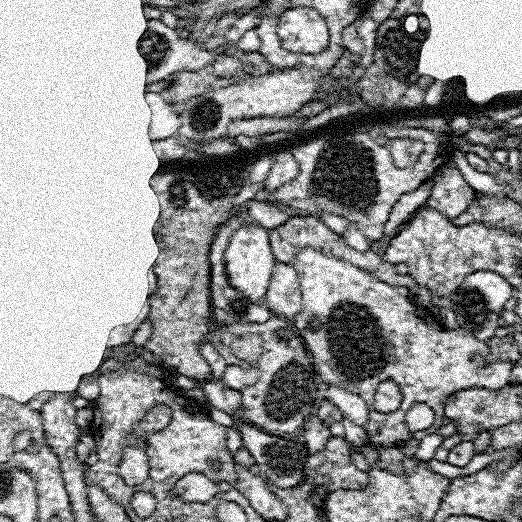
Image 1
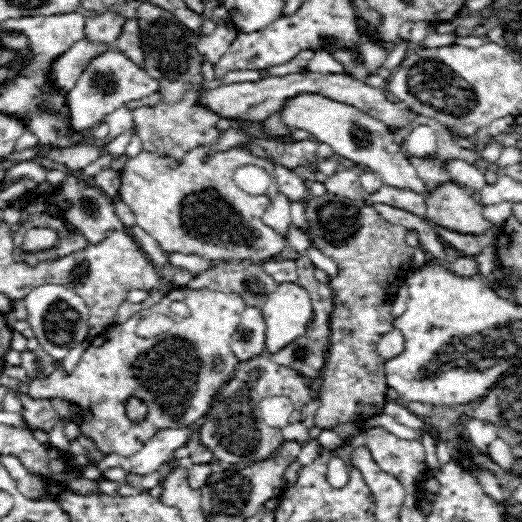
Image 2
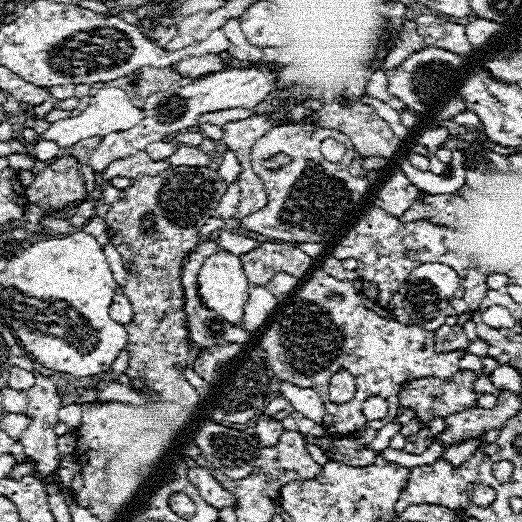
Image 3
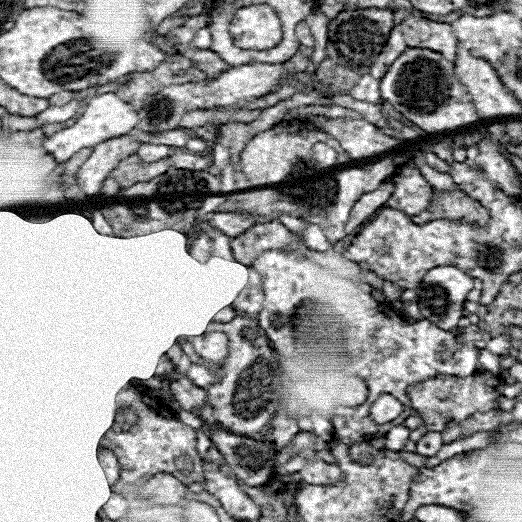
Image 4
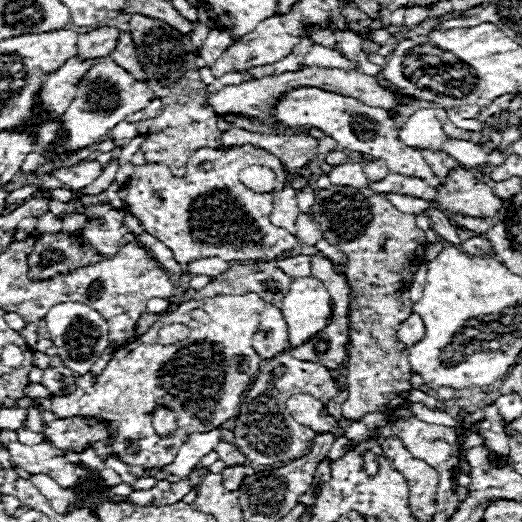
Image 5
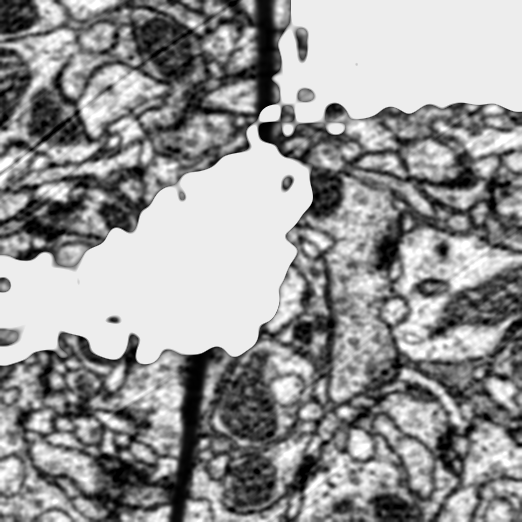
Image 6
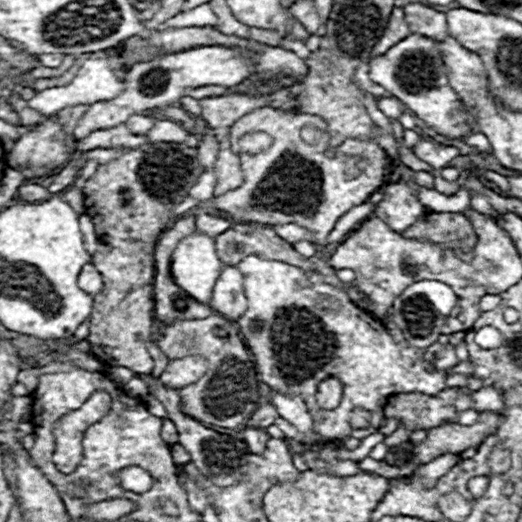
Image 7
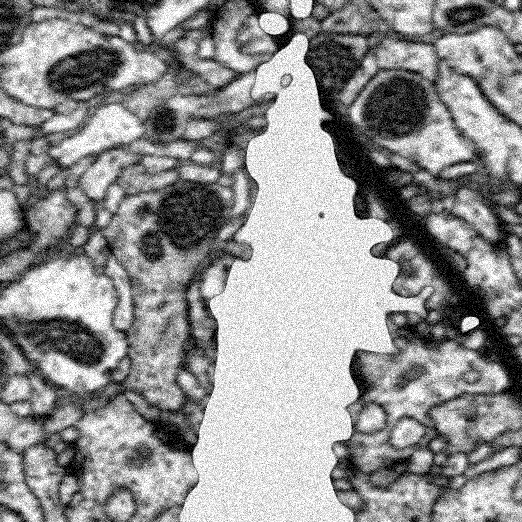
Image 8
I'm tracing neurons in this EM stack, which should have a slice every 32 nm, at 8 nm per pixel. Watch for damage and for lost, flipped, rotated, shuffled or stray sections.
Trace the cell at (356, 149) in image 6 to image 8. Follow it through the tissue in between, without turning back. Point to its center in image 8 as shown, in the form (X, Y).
(153, 165)

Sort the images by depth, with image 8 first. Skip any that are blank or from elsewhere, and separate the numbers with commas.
8, 4, 1, 3, 7, 5, 2, 6

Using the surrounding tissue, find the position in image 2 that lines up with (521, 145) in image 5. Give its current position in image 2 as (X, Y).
(516, 168)

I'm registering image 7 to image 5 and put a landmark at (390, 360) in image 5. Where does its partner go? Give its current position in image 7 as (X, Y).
(108, 313)

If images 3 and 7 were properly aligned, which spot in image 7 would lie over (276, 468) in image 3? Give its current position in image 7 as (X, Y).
(260, 474)

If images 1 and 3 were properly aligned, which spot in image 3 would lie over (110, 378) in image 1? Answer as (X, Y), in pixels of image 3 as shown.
(91, 406)

